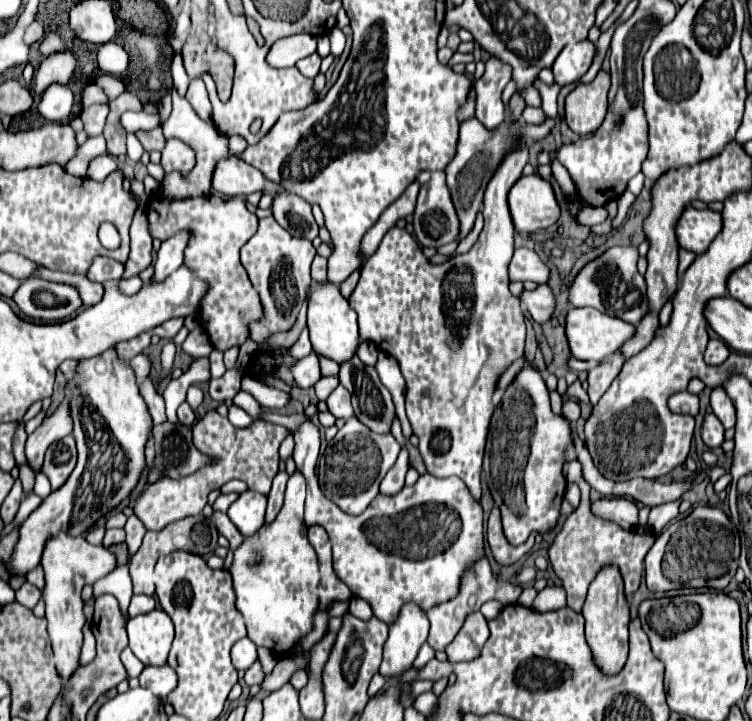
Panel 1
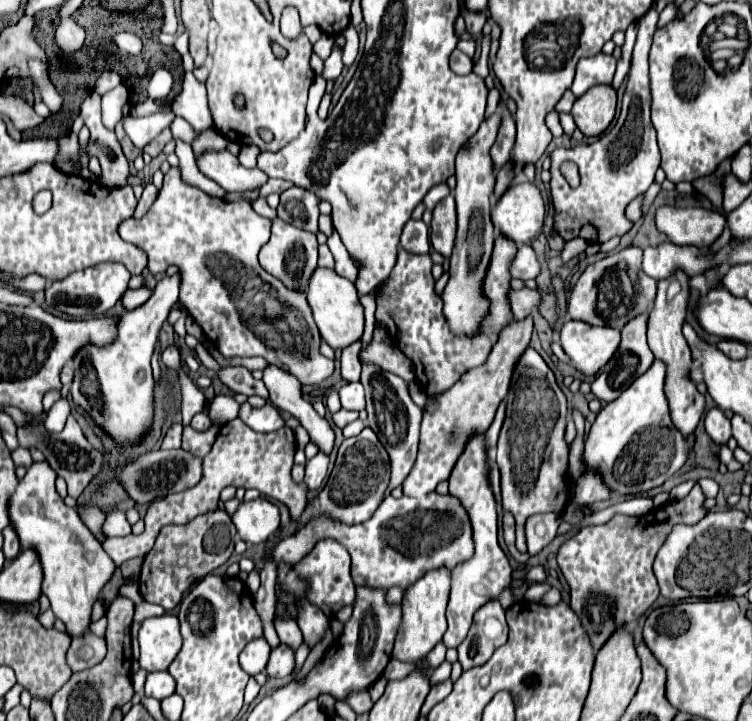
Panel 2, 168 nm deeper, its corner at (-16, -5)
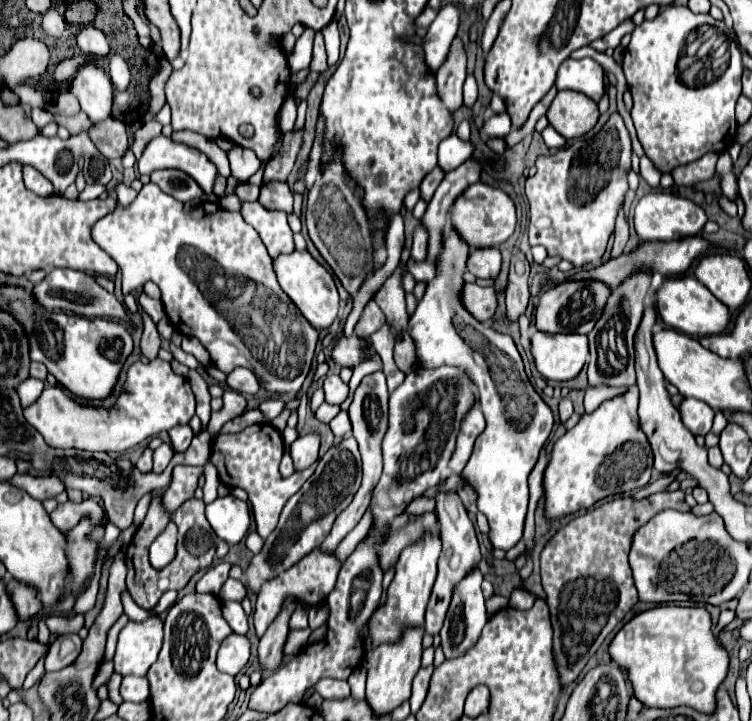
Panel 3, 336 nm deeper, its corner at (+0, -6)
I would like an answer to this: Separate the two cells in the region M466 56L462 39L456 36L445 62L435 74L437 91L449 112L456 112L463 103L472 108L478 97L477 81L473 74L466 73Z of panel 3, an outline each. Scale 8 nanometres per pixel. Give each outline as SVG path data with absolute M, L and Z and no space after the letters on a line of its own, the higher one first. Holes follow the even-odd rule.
M456 36L445 62L435 74L437 91L449 112L456 112L463 105L463 86L467 76L466 56L462 39Z
M473 74L465 77L465 83L463 86L463 103L464 105L472 108L476 98L478 97L478 87L476 79Z

